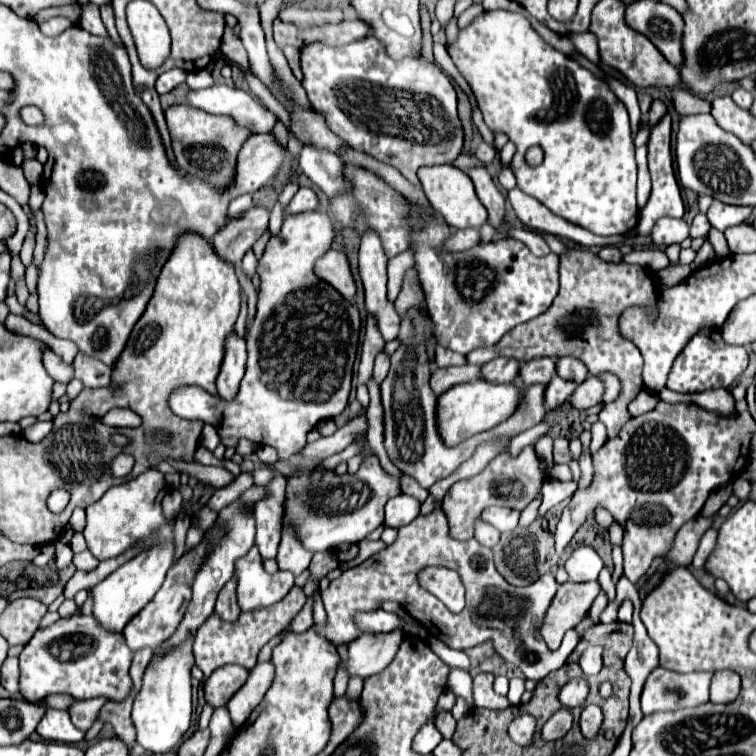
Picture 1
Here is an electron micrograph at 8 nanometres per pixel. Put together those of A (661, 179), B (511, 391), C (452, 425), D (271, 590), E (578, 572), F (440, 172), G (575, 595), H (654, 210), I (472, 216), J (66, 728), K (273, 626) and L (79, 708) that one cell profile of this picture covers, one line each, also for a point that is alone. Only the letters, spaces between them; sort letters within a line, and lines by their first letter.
A H
B C
D
E
F I
G
J
K
L

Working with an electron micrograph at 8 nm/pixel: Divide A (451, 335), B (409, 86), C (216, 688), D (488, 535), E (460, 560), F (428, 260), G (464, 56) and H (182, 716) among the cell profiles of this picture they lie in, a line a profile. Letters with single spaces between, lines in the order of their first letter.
A F
B
C
D
E
G
H

